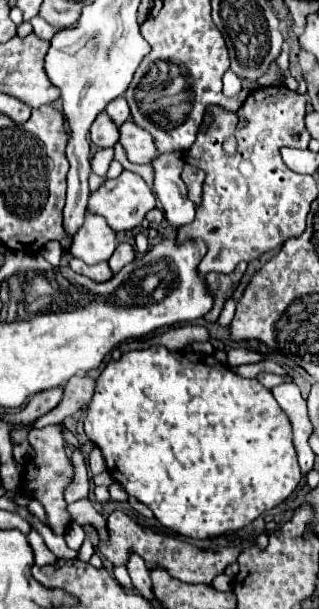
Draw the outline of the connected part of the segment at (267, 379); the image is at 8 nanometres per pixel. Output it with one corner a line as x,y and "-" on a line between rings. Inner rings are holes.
260,373
256,379
258,379
264,387
268,387
268,389
274,389
274,387
280,385
280,383
292,383
292,381
294,381
290,375
276,375
276,373

